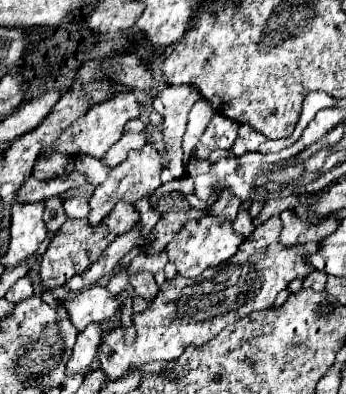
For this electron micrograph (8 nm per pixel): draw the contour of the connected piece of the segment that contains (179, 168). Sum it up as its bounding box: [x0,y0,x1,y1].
[154,85,200,179]

